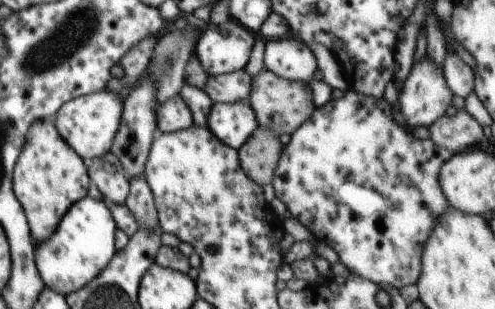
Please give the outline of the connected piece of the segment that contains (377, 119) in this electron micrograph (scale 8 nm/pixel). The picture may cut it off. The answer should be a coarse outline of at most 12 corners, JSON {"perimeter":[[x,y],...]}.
{"perimeter":[[353,89],[272,180],[351,274],[400,290],[453,155]]}

